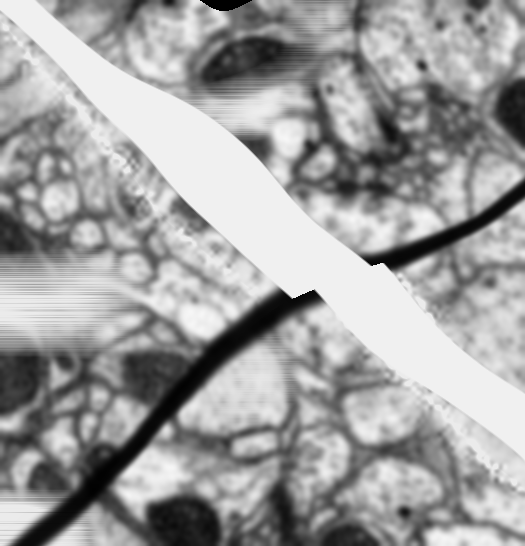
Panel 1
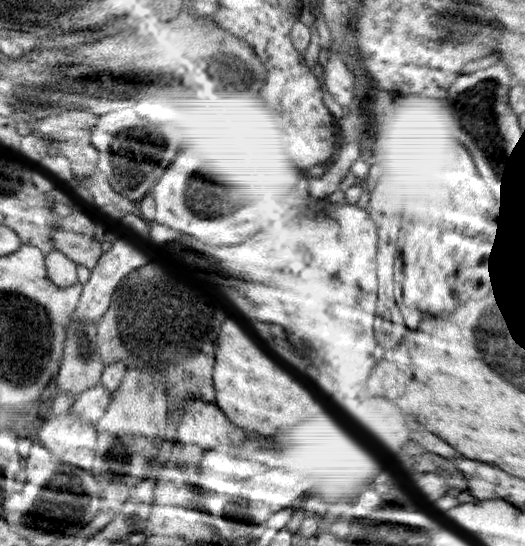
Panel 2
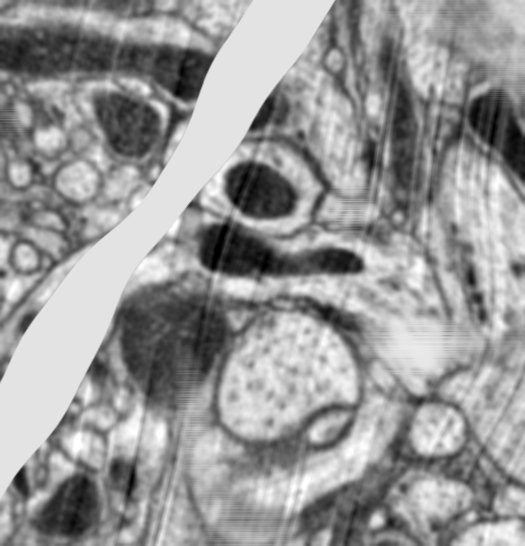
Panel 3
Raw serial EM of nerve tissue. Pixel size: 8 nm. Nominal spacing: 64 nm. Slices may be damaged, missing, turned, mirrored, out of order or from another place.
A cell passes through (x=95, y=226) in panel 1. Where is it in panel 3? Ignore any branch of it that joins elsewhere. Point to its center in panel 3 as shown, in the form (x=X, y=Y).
(x=81, y=182)

